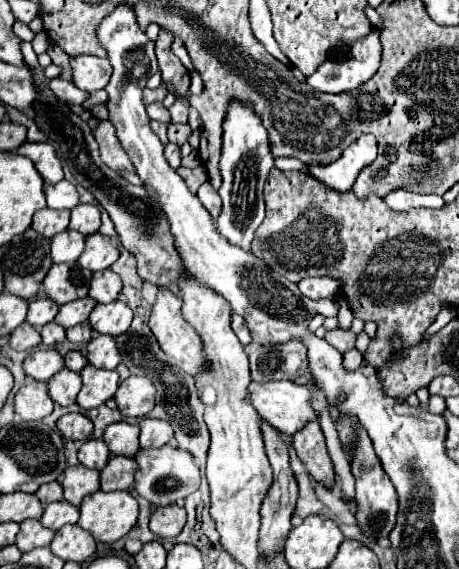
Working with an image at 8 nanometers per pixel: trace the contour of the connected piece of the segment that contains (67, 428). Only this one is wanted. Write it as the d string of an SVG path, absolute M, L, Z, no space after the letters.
M68 413L58 419L56 427L66 439L88 439L92 435L92 421L82 413Z

